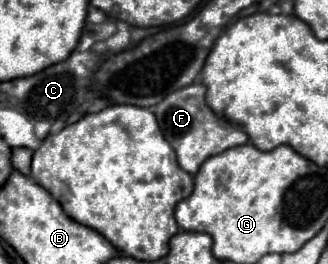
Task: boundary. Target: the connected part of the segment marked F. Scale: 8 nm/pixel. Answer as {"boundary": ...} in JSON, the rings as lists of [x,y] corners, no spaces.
{"boundary":[[[190,84],[188,88],[180,88],[180,92],[172,92],[172,96],[166,96],[160,104],[154,106],[154,114],[160,124],[160,130],[176,150],[178,164],[192,176],[198,172],[198,168],[206,158],[248,142],[248,136],[244,130],[240,130],[238,126],[234,126],[224,118],[218,118],[206,106],[204,94],[206,94],[204,84]]]}

